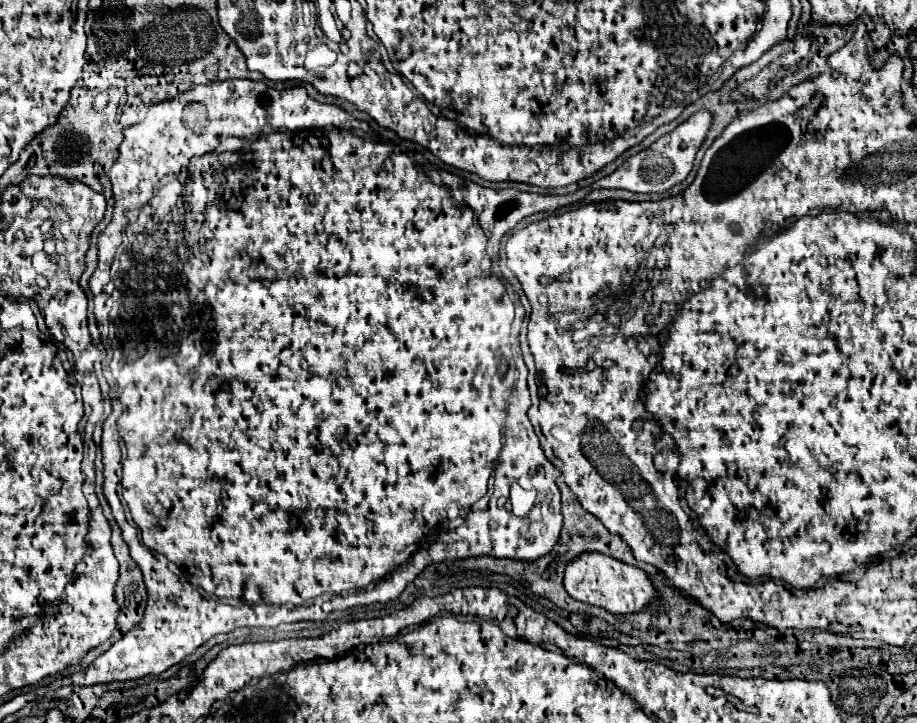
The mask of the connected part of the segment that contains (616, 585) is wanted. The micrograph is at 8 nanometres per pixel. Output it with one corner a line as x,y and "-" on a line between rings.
584,552
570,560
564,570
564,588
574,600
600,606
612,614
630,614
642,610
656,596
646,572
600,552

